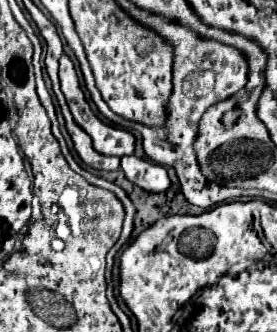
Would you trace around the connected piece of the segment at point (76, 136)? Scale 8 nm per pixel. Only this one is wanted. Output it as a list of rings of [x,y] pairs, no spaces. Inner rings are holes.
[[[73,124],[73,128],[67,128],[69,136],[75,142],[75,150],[79,154],[79,158],[93,170],[117,170],[119,168],[119,158],[115,156],[103,156],[93,148],[93,140],[91,136],[77,124]]]

